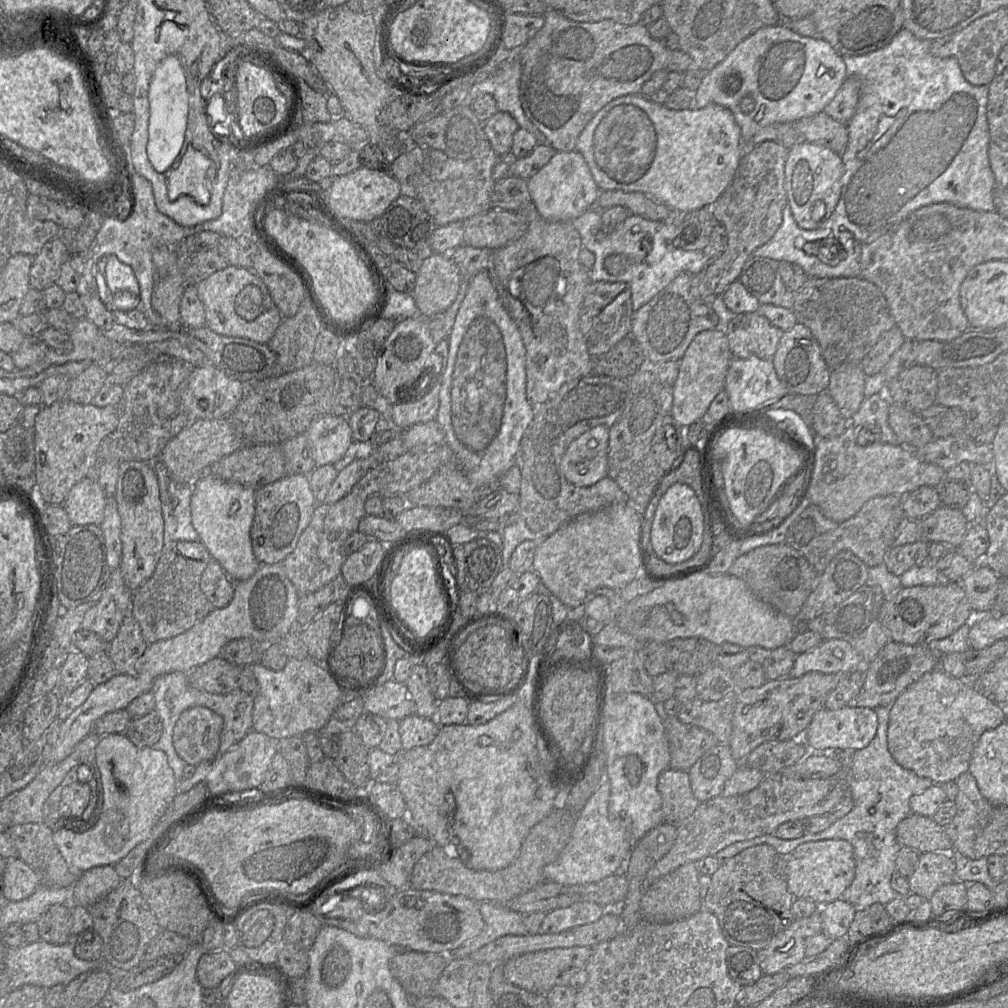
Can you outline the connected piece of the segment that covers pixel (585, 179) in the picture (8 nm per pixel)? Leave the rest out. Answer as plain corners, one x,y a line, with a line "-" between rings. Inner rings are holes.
577,150
557,152
535,175
527,180
531,200
540,216
547,221
570,221
592,207
601,190

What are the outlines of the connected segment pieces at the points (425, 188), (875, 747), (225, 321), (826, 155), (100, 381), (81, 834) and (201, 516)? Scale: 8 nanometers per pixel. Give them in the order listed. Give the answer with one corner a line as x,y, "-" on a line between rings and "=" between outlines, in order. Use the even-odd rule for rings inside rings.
406,142
406,149
390,158
388,171
400,183
400,193
421,201
434,223
440,227
464,221
491,209
495,184
492,171
501,157
491,144
468,160
449,158
444,152
=
891,705
879,706
874,710
878,716
878,728
867,747
856,750
848,770
847,784
854,807
844,817
834,821
827,829
818,833
806,833
796,839
780,839
775,834
765,834
753,839
737,841
714,856
718,859
731,858
741,851
760,844
772,846
779,854
790,854
797,846
823,839
843,839
853,847
855,876
843,891
840,899
852,904
856,911
868,910
874,903
886,905
899,897
891,887
891,877
896,870
896,857
902,845
896,839
898,823
911,814
910,798
927,790
934,783
900,766
888,749
887,732
=
228,265
196,285
205,313
205,326
229,337
246,338
267,344
283,320
264,282
253,270
=
800,142
789,149
785,162
784,188
787,205
800,228
818,229
831,217
840,198
843,171
841,155
830,148
=
92,364
70,381
67,398
78,404
91,404
105,384
108,373
98,364
=
124,733
107,734
100,737
96,746
96,764
100,772
102,786
100,803
96,802
91,820
85,820
79,831
66,828
53,831
53,841
75,876
80,876
92,867
114,866
137,844
148,837
152,827
178,793
177,780
168,763
166,753
149,746
137,747
=
204,472
193,482
190,507
192,524
199,535
199,541
230,579
236,583
253,576
259,567
250,537
255,513
255,489
224,481
209,472

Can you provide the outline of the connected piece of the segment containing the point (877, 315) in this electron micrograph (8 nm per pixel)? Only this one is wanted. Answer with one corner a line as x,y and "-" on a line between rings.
809,277
805,284
793,293
793,312
797,322
811,331
830,370
843,364
861,363
875,346
881,333
895,326
881,290
860,277

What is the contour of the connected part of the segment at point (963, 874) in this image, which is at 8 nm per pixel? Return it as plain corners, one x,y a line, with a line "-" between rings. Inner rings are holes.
956,851
951,854
955,861
956,880
965,884
982,883
991,891
1001,882
995,881
989,875
987,857
973,860

